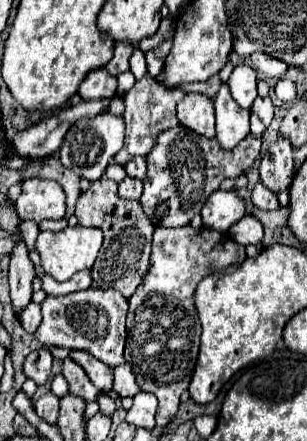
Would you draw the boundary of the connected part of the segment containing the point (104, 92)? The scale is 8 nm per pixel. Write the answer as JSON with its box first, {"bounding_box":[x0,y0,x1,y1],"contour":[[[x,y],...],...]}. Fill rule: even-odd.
{"bounding_box":[79,68,117,100],"contour":[[[105,68],[93,70],[85,76],[79,86],[79,96],[83,100],[107,100],[113,98],[117,90],[117,78],[111,76]]]}

